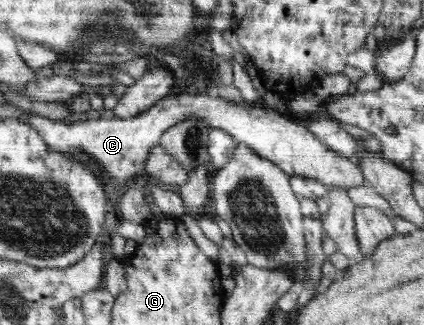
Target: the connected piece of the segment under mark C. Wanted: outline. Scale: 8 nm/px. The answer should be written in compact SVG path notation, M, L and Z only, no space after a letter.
M171 94L158 100L145 112L131 118L97 118L67 125L61 119L47 119L39 115L17 118L37 129L42 140L52 152L60 154L89 154L109 180L125 183L135 175L146 173L146 161L150 151L160 144L160 139L168 128L187 118L196 118L209 128L220 128L238 144L249 147L263 159L277 164L289 176L301 176L321 182L325 187L341 188L346 192L351 188L363 186L364 175L358 164L340 156L321 143L307 127L295 123L277 111L261 108L259 105L237 104L222 97L191 96Z

